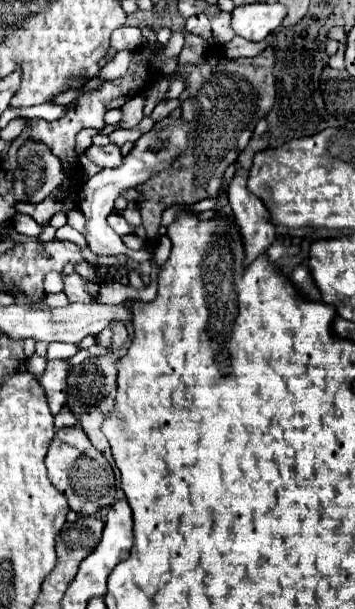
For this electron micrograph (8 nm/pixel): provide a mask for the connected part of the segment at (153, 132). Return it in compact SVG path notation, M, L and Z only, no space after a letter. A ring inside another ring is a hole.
M168 115L166 119L158 121L148 133L144 133L136 143L134 149L126 155L126 161L118 167L118 169L102 169L98 171L92 179L88 179L80 191L80 209L86 217L86 241L88 247L92 249L94 255L120 255L120 253L127 253L126 255L132 258L137 263L150 261L150 255L145 249L132 251L124 247L120 235L116 235L110 225L106 223L106 217L114 211L114 201L122 191L134 189L136 185L148 181L154 173L166 171L178 155L182 155L188 147L188 133L192 129L190 121L184 121L182 117L172 117Z

